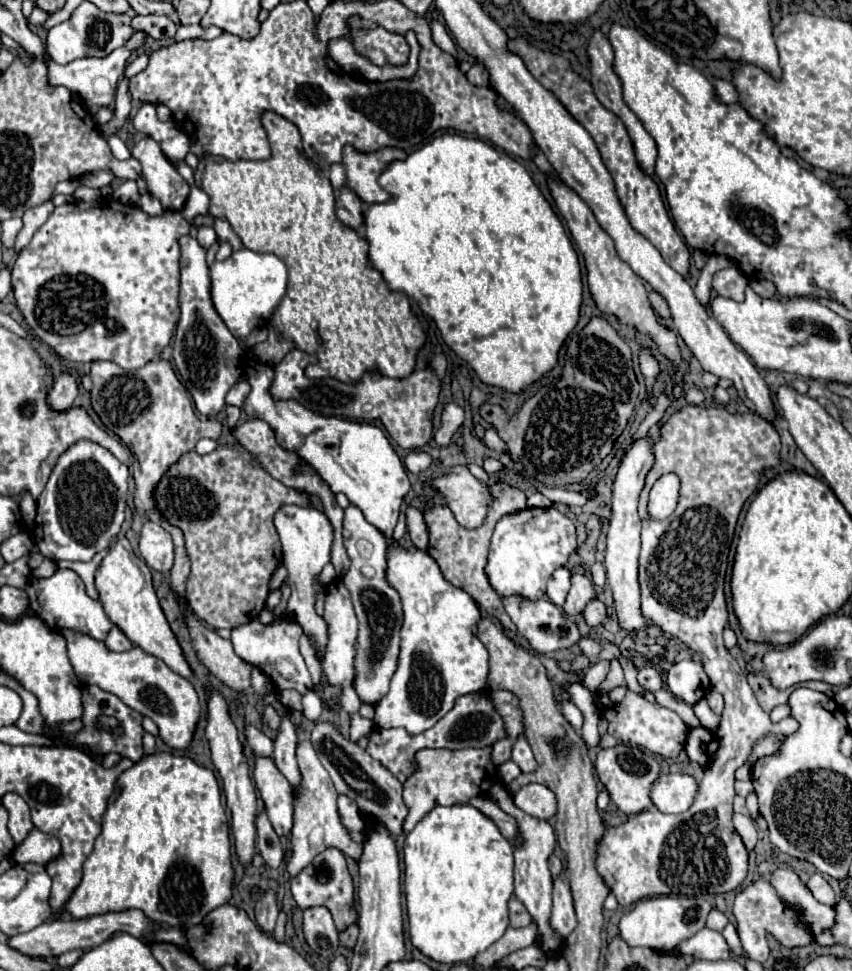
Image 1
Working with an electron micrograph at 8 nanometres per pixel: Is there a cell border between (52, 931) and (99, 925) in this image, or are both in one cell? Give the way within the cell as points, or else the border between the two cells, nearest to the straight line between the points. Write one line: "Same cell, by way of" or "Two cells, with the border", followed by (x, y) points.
Same cell, by way of (65, 927)

